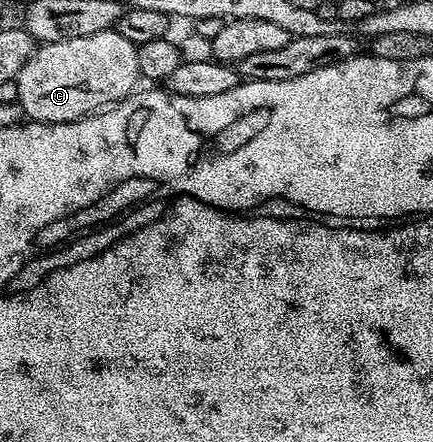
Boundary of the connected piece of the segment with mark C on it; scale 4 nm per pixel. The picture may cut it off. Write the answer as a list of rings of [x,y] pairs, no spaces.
[[[114,28],[95,32],[95,36],[38,45],[17,77],[17,101],[25,109],[26,119],[34,122],[74,122],[128,98],[138,89],[137,82],[137,47]]]

